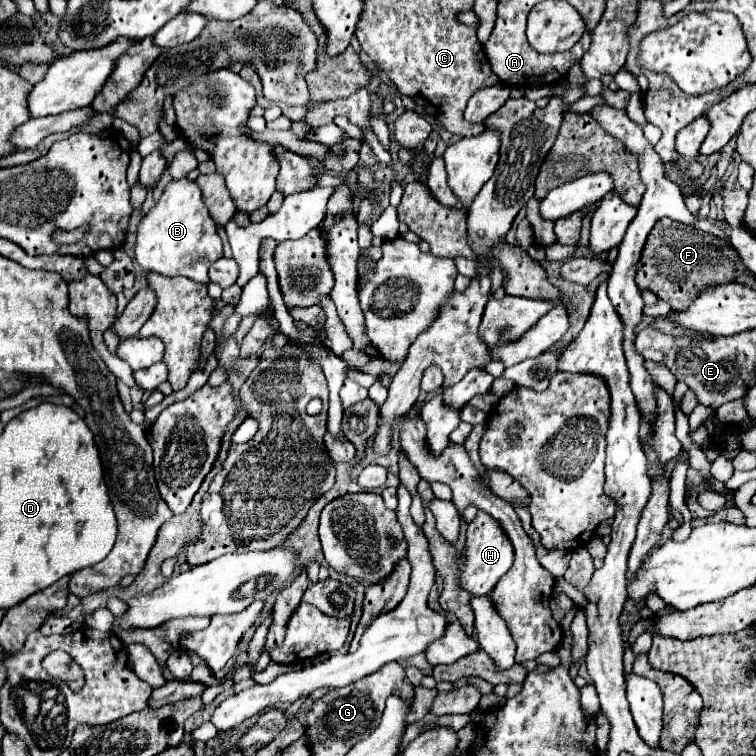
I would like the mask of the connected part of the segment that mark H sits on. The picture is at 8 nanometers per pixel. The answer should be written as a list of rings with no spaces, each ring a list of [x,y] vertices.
[[[477,513],[475,521],[469,523],[467,529],[467,541],[461,553],[463,561],[459,561],[459,587],[469,591],[471,595],[489,595],[493,591],[493,587],[497,585],[497,581],[511,569],[513,565],[513,549],[509,539],[505,537],[505,533],[501,531],[501,525],[497,521],[493,521],[493,517],[485,515],[485,513]]]

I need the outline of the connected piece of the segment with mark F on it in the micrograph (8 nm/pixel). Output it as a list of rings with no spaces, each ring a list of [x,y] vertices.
[[[661,219],[651,229],[647,243],[641,251],[641,261],[637,263],[637,287],[655,291],[655,295],[671,303],[673,311],[683,311],[693,301],[695,293],[705,285],[721,285],[737,281],[737,275],[745,271],[735,249],[719,245],[711,235],[691,229],[673,219]]]

